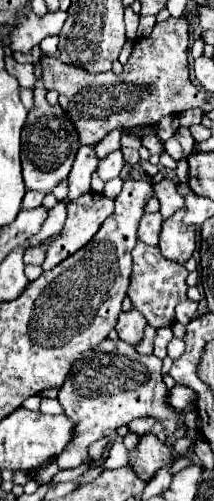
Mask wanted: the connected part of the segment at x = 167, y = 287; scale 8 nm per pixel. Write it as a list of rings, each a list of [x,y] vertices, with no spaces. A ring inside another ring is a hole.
[[[138,242],[134,246],[132,252],[134,258],[134,272],[132,272],[132,282],[128,288],[128,296],[134,304],[134,308],[148,320],[150,326],[154,328],[162,328],[162,326],[172,326],[176,322],[174,316],[174,308],[186,300],[186,278],[188,278],[188,270],[178,264],[178,262],[170,262],[160,254],[158,246],[148,246],[144,242]]]

